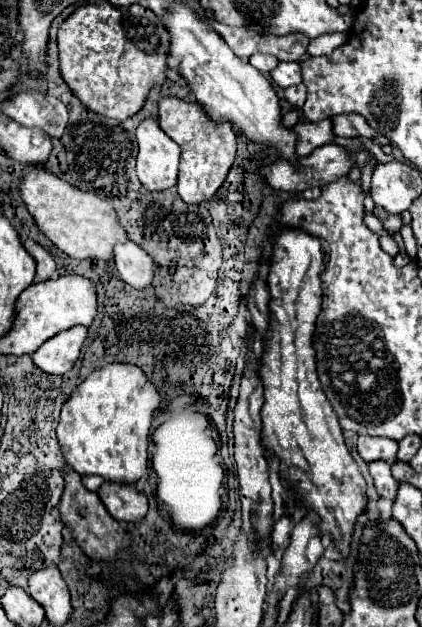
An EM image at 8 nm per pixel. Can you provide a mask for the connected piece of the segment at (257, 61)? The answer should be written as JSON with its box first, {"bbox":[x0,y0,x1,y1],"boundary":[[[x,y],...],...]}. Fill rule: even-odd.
{"bbox":[250,54,278,74],"boundary":[[[254,54],[254,56],[250,58],[250,64],[252,64],[252,66],[256,66],[260,72],[270,74],[270,72],[278,66],[278,58],[268,56],[268,54]]]}

